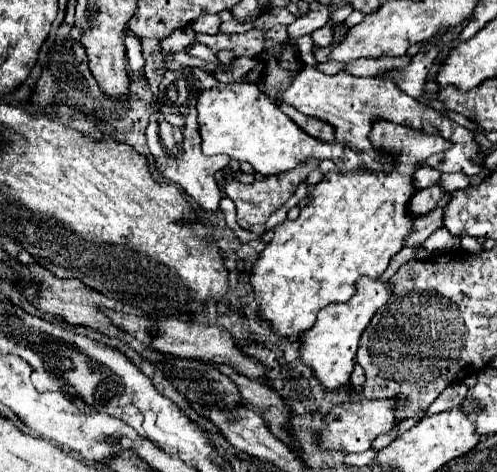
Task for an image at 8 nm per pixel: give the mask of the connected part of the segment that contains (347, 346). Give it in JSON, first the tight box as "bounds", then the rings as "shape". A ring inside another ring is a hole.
{"bounds":[302,279,392,389],"shape":[[[358,279],[356,295],[346,303],[334,303],[324,307],[318,313],[316,325],[306,333],[302,333],[302,359],[316,373],[320,383],[328,389],[336,389],[350,381],[350,373],[356,365],[356,349],[360,343],[362,331],[368,327],[374,313],[386,303],[392,295],[392,283],[382,279]]]}

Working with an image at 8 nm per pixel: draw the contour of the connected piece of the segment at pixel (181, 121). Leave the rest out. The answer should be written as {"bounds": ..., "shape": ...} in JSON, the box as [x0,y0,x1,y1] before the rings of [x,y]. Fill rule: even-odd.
{"bounds":[146,67,230,211],"shape":[[[184,67],[178,71],[166,71],[164,79],[158,87],[158,101],[156,101],[156,111],[152,111],[150,115],[150,123],[146,129],[146,139],[148,139],[148,147],[150,153],[156,159],[158,165],[158,173],[168,179],[170,183],[180,185],[200,207],[204,207],[206,211],[216,211],[218,203],[222,199],[222,193],[214,181],[214,173],[228,166],[230,158],[225,155],[206,156],[202,155],[202,137],[198,131],[198,113],[196,113],[196,99],[204,89],[210,89],[218,85],[216,77],[210,75],[208,71],[202,69],[194,69],[194,67]],[[168,123],[174,129],[174,145],[166,147],[160,135],[160,125]]]}

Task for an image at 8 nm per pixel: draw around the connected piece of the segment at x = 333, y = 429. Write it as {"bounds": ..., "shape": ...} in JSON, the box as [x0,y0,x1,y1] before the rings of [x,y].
{"bounds":[320,397,400,453],"shape":[[[394,397],[394,399],[364,399],[364,401],[350,401],[350,403],[338,405],[336,415],[332,411],[326,417],[328,425],[322,431],[320,445],[324,449],[340,449],[344,453],[358,453],[358,451],[370,449],[372,441],[378,435],[394,429],[398,403],[400,403],[400,397]]]}

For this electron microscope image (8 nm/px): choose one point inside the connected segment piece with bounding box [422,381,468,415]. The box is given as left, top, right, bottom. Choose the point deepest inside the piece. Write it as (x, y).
(453, 394)

